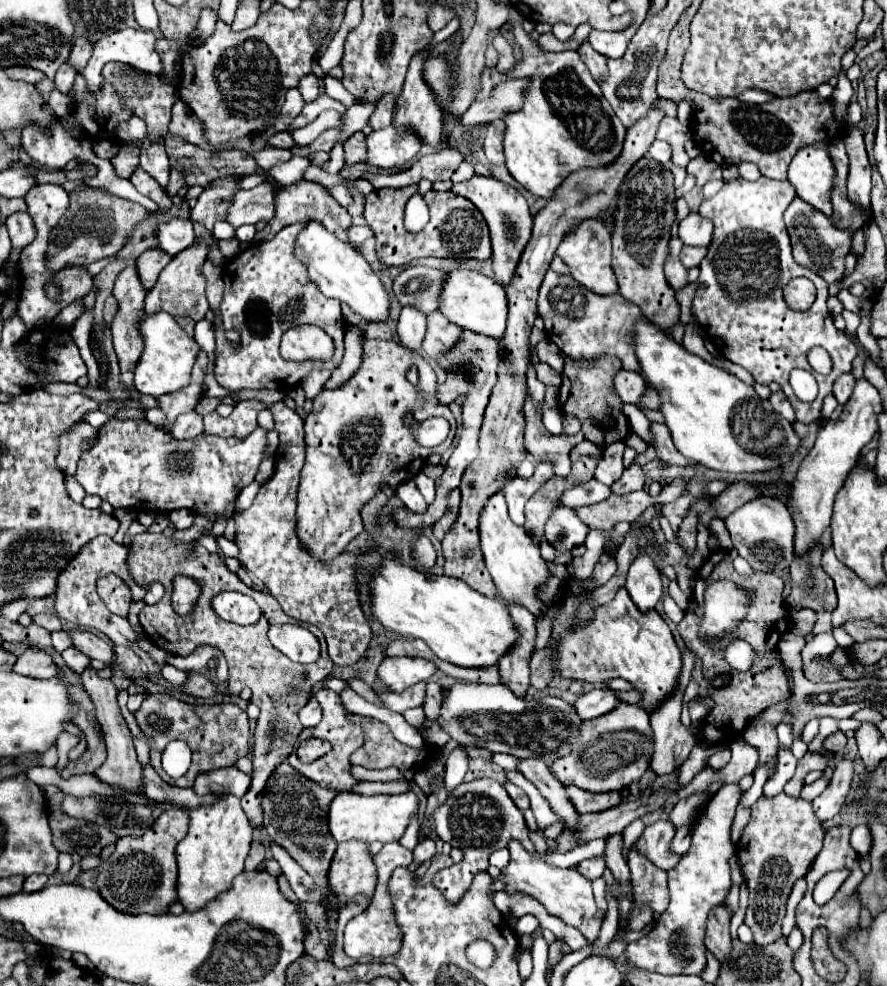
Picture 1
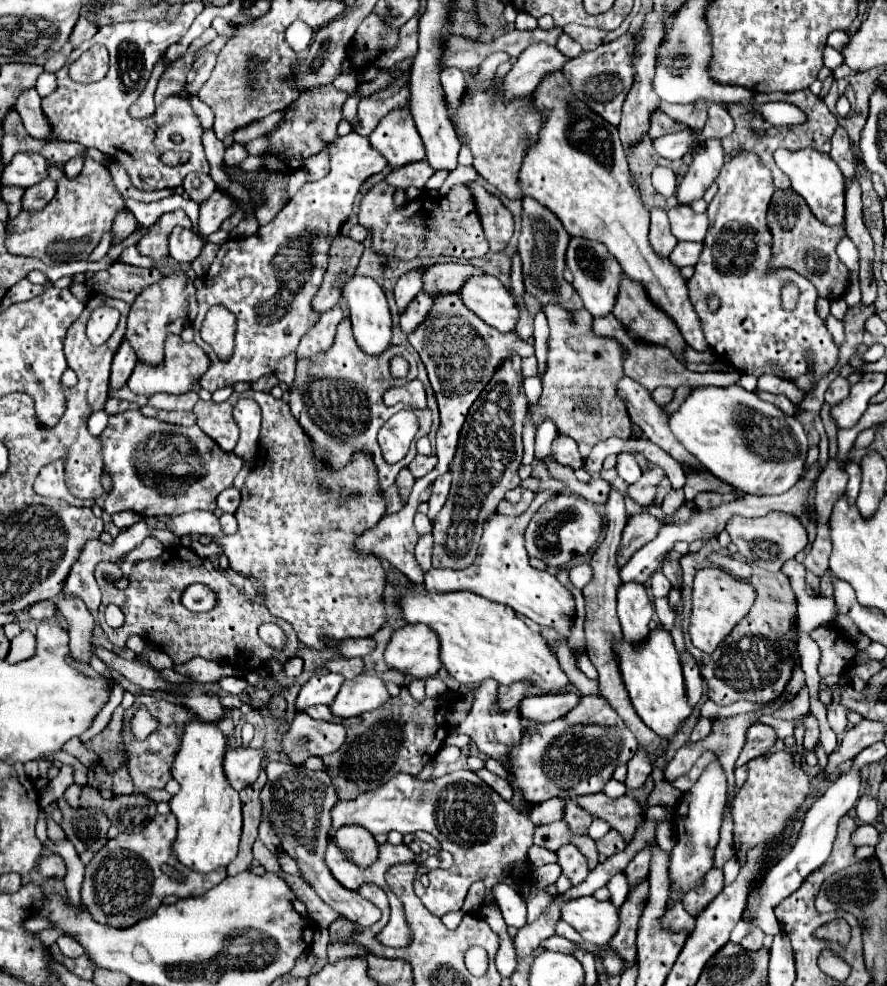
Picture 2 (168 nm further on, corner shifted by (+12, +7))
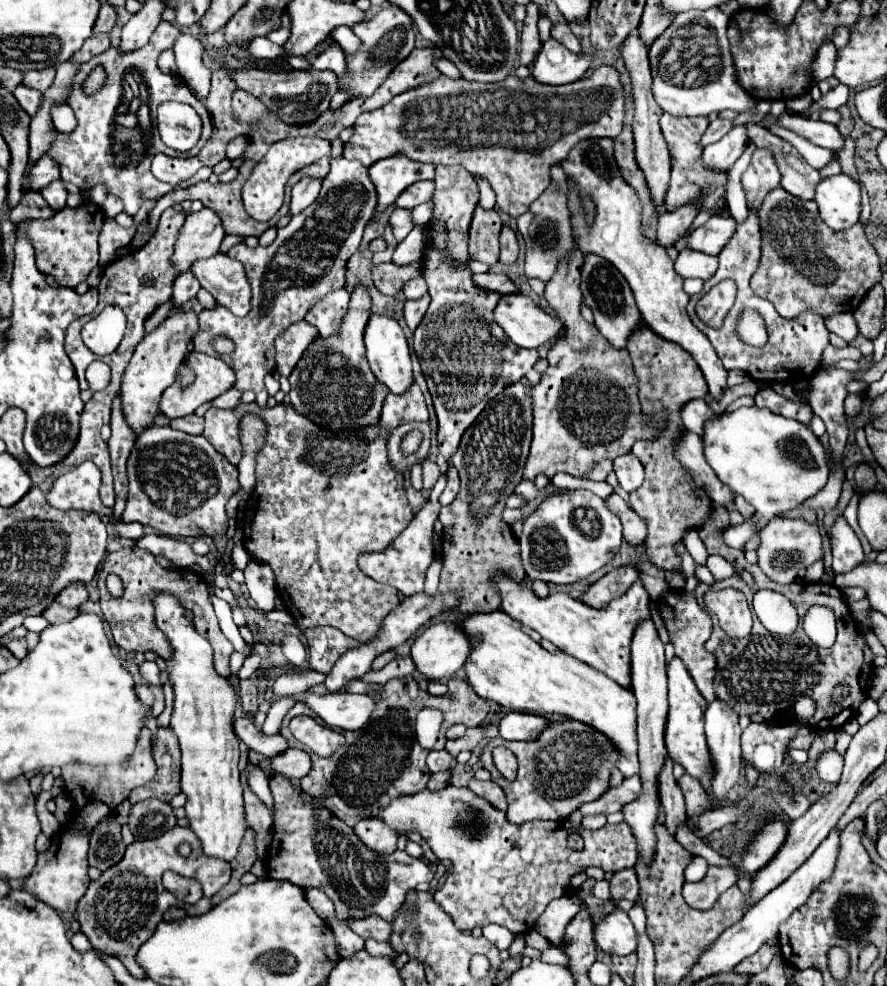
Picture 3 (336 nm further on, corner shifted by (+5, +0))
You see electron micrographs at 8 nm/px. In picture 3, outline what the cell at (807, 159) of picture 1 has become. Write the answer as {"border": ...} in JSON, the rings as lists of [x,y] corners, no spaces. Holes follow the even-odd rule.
{"border":[[[847,174],[823,178],[815,188],[815,204],[829,228],[849,228],[859,220],[859,184]]]}

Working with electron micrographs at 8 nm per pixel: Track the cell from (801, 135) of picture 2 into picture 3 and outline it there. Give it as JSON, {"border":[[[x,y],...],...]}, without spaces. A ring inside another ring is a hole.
{"border":[[[745,124],[749,140],[757,146],[757,148],[765,148],[771,150],[777,162],[777,168],[781,172],[781,180],[783,180],[783,188],[803,200],[813,200],[813,188],[817,184],[817,180],[825,178],[825,176],[833,176],[841,172],[841,166],[837,160],[831,160],[825,168],[815,170],[811,168],[805,158],[783,138],[771,134],[769,130],[765,130],[759,124]]]}

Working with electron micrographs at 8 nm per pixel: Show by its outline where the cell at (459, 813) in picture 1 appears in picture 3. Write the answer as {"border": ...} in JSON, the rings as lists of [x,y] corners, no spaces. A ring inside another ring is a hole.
{"border":[[[449,784],[441,790],[425,788],[417,794],[397,796],[379,812],[379,820],[389,824],[399,836],[413,830],[419,832],[439,860],[451,860],[453,872],[433,894],[433,900],[453,918],[459,930],[487,924],[505,926],[513,934],[531,930],[545,906],[569,892],[569,878],[573,874],[587,866],[617,872],[633,868],[637,860],[637,842],[625,822],[607,824],[599,830],[585,830],[579,826],[585,848],[575,852],[567,848],[567,832],[571,828],[567,820],[511,824],[503,810],[495,808],[467,786],[457,788]]]}

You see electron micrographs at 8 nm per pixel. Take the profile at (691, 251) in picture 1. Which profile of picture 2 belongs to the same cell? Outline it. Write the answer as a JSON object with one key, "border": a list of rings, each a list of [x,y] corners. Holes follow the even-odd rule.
{"border":[[[678,243],[674,251],[670,253],[670,261],[676,267],[694,267],[698,263],[698,257],[702,253],[702,243]]]}

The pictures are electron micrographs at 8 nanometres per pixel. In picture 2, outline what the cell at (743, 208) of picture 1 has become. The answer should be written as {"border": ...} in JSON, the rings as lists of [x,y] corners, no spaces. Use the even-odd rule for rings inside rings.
{"border":[[[740,153],[724,163],[716,183],[720,189],[706,211],[710,229],[704,239],[704,251],[694,277],[688,281],[690,301],[700,315],[706,341],[722,361],[740,373],[754,373],[756,377],[772,373],[792,381],[808,373],[812,365],[814,375],[822,379],[836,367],[838,347],[816,313],[818,291],[796,271],[780,269],[778,273],[768,273],[772,235],[766,225],[766,209],[774,193],[770,169],[754,153]],[[788,281],[800,289],[794,311],[786,311],[780,299],[780,291]],[[710,295],[722,299],[722,307],[716,313],[708,309]]]}

